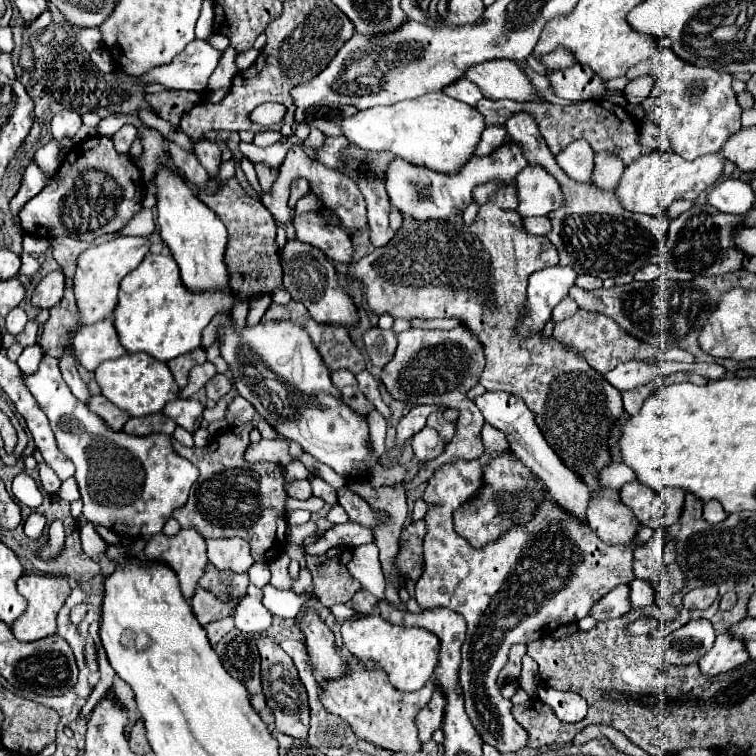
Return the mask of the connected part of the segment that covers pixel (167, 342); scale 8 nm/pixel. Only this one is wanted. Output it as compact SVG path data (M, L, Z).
M147 255L137 269L123 281L113 311L113 325L119 343L127 353L149 353L157 361L171 361L179 355L195 351L201 343L201 331L213 315L227 313L233 307L233 297L221 291L191 293L183 287L179 267L171 255Z

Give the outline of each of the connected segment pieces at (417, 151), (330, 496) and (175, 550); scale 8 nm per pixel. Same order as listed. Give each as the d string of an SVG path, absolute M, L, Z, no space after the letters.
M443 91L425 93L411 101L399 101L387 107L371 107L359 111L341 123L343 135L349 143L367 151L391 151L397 157L409 159L415 165L433 171L455 173L471 155L485 129L483 115L457 99L447 97Z
M311 479L311 487L313 487L313 495L323 499L327 505L335 505L337 503L335 489L329 483L325 483L323 479Z
M181 529L171 539L163 533L151 535L143 549L143 559L171 567L179 577L183 597L191 601L197 581L201 579L207 565L205 539L195 533L195 529Z

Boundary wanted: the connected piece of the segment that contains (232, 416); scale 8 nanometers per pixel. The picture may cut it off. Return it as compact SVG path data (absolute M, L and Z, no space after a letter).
M235 395L233 401L229 403L227 411L225 411L225 421L229 425L235 425L235 423L249 423L255 419L255 407L251 407L251 403L247 403L241 395Z

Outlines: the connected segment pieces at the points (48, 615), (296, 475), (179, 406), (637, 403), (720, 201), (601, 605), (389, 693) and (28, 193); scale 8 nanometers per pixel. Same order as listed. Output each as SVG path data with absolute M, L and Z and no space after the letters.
M21 575L17 581L17 589L19 593L27 599L27 609L23 611L23 615L11 625L13 635L19 641L31 643L49 635L55 635L57 627L55 627L55 615L59 613L59 607L65 603L67 595L71 593L71 585L65 577L53 577L53 575Z
M293 461L285 468L285 482L289 483L295 479L308 478L309 472L300 461Z
M177 399L171 401L163 407L163 415L167 415L169 419L173 419L177 425L181 425L183 429L187 429L189 433L195 433L199 429L201 423L201 413L203 413L203 405L199 401L193 399Z
M641 385L641 387L637 387L637 389L631 389L631 391L625 391L625 393L623 393L625 411L627 411L629 415L635 415L635 411L639 411L639 407L641 407L643 401L645 401L645 391L649 393L649 391L651 391L651 385L649 385L649 387L647 387L647 385Z
M727 179L723 183L717 183L707 193L707 203L719 209L721 213L747 217L747 213L755 205L755 193L749 183L739 179Z
M615 587L603 595L589 611L595 621L607 621L623 617L629 611L629 587Z
M351 657L347 661L347 675L323 687L323 703L327 703L327 709L331 713L347 721L357 737L395 753L417 753L421 749L421 743L413 717L429 703L433 689L435 685L429 681L415 693L395 691L395 687L387 683L385 675L379 675L379 671L367 671L355 657Z
M33 161L33 163L27 167L25 175L23 175L21 189L19 189L17 195L11 199L11 213L17 215L31 197L35 197L37 193L41 193L41 189L49 183L49 179L51 179L51 177Z

